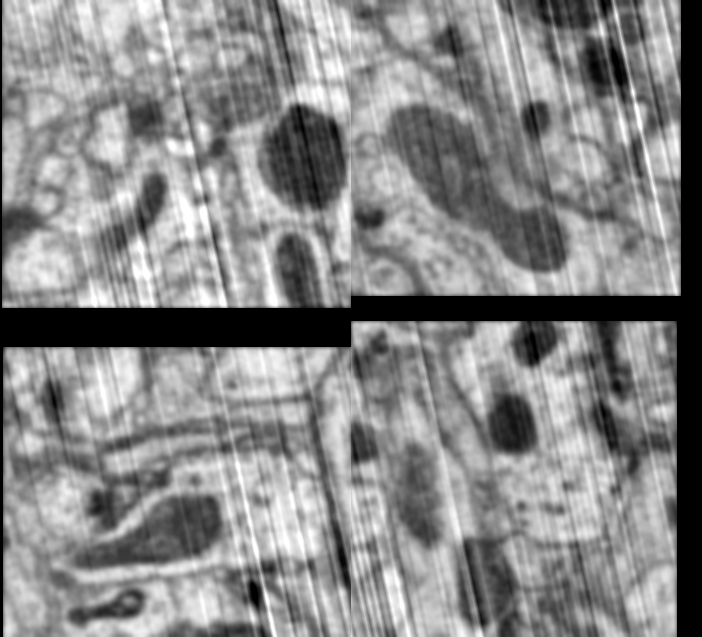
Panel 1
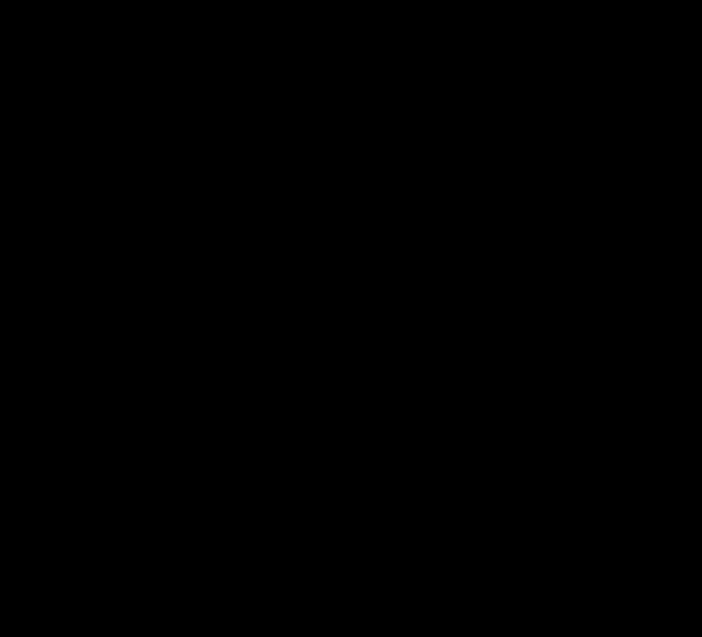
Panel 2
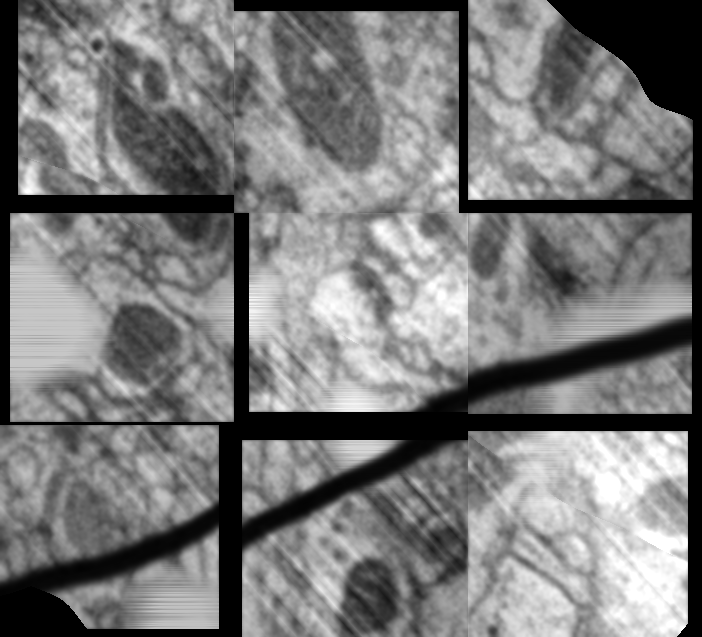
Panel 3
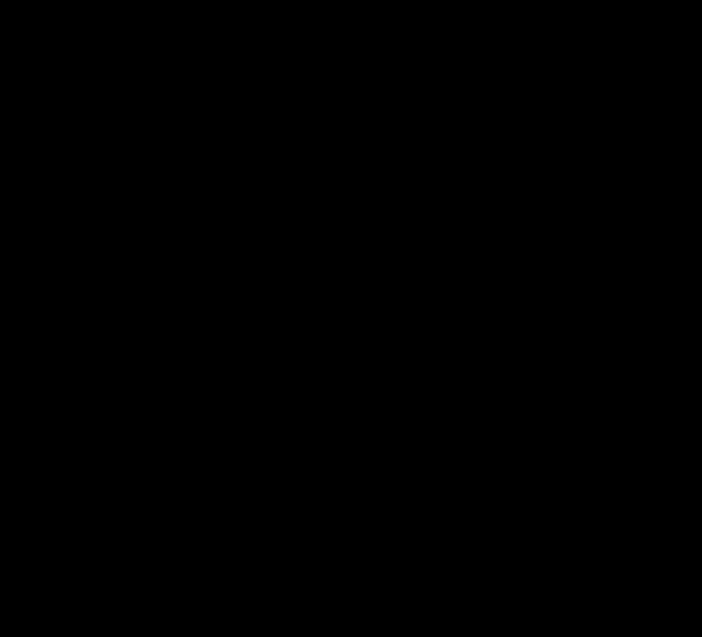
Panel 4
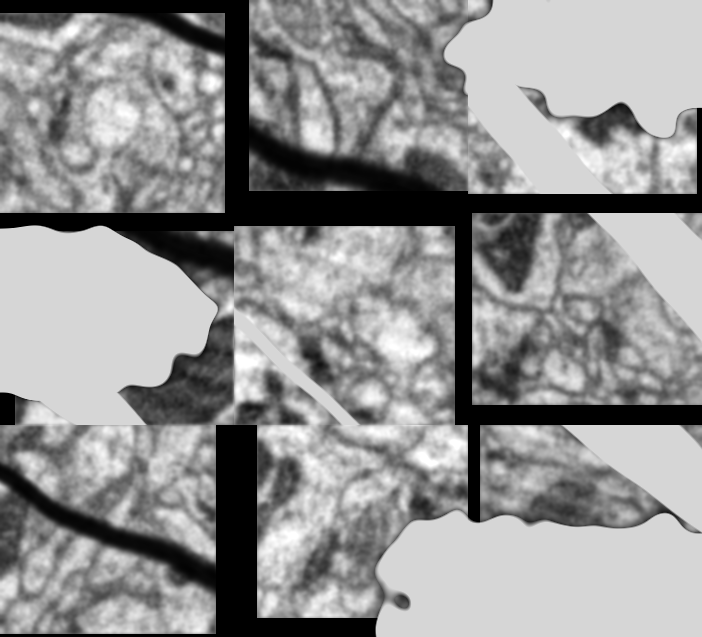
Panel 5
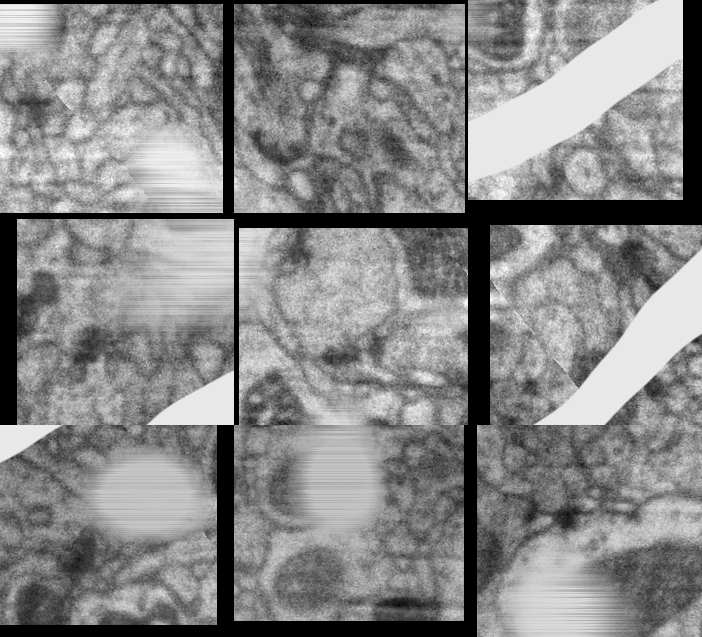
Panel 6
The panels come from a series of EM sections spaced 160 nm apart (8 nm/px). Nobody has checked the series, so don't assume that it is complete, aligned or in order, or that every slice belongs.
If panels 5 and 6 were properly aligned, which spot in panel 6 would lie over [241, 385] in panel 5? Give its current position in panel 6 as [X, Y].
[250, 390]

